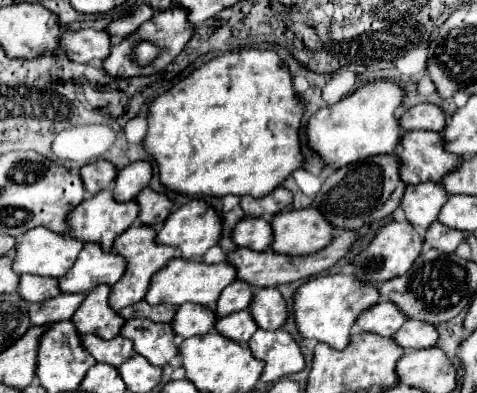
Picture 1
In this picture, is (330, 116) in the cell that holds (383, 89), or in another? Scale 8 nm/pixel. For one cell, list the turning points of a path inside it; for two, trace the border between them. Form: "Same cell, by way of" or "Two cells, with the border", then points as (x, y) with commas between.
Same cell, by way of (358, 112)

